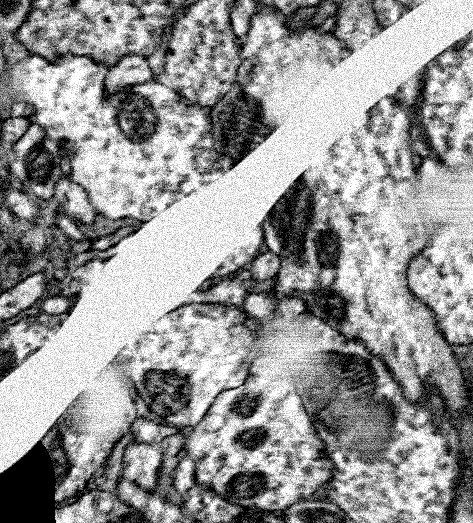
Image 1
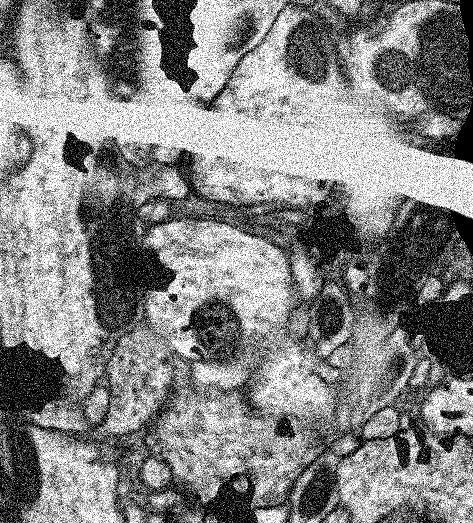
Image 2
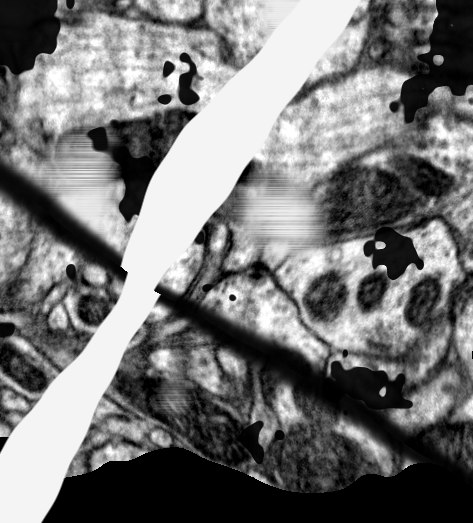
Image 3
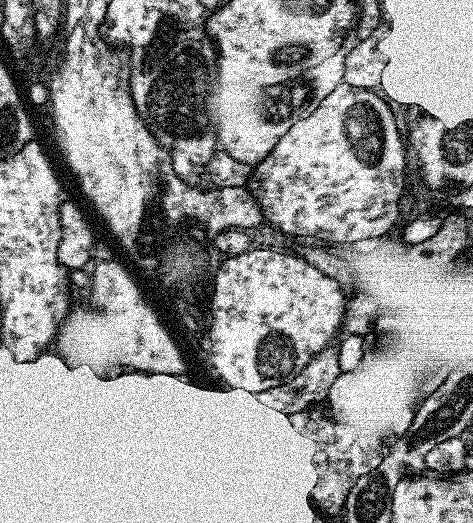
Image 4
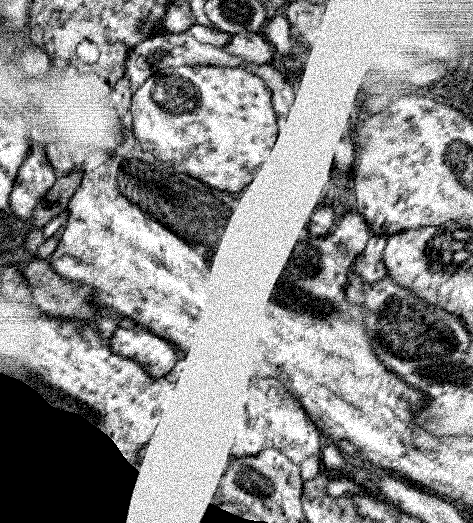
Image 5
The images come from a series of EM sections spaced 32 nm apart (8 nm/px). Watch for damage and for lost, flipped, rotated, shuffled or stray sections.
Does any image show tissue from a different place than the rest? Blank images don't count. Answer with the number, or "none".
none

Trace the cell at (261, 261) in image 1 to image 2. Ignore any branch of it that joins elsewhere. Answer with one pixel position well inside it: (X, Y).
(157, 212)

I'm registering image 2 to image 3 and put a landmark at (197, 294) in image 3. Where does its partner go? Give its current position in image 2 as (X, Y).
(223, 210)

